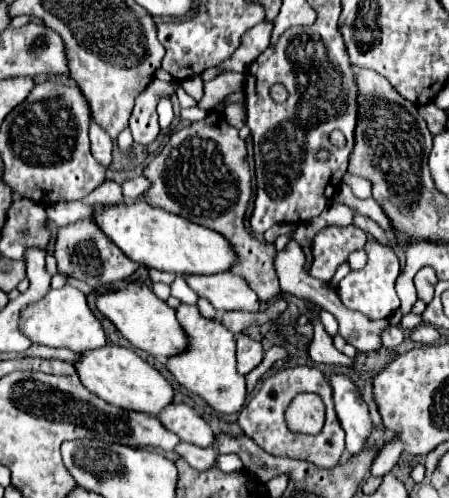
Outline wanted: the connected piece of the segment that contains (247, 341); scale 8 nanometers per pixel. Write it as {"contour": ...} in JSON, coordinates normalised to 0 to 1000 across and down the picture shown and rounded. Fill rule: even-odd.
{"contour":[[[548,671],[526,675],[526,719],[530,719],[530,747],[552,751],[561,739],[570,739],[584,727],[588,703],[584,691],[561,683]]]}

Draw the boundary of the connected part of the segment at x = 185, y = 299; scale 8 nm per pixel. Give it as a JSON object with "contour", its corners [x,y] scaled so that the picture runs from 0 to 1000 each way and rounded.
{"contour":[[[392,554],[392,562],[383,566],[379,578],[383,578],[383,594],[396,598],[405,610],[419,610],[419,614],[437,614],[441,610],[441,590],[414,574],[405,554]]]}

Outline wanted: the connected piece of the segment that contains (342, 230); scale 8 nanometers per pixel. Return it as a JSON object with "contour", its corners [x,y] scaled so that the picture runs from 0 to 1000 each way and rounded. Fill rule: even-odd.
{"contour":[[[726,454],[726,458],[717,458],[699,474],[699,494],[695,494],[699,530],[686,550],[695,558],[739,558],[748,546],[748,534],[762,530],[780,506],[811,498],[811,490],[815,490],[815,470],[802,458],[788,458],[788,454]]]}

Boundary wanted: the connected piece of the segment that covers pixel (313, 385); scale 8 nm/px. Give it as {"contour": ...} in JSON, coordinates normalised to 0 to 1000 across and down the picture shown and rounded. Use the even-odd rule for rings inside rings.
{"contour":[[[637,735],[637,739],[619,743],[615,751],[606,751],[601,759],[592,759],[579,787],[530,827],[530,855],[539,859],[543,876],[561,880],[597,912],[677,924],[677,928],[699,932],[704,940],[744,940],[766,912],[766,867],[762,867],[762,855],[753,851],[753,839],[744,827],[739,779],[735,779],[735,767],[722,759],[722,751],[704,739]],[[668,787],[704,787],[726,815],[726,847],[722,847],[717,867],[704,876],[646,867],[637,855],[633,827],[646,815],[646,807],[655,803],[655,795]]]}

